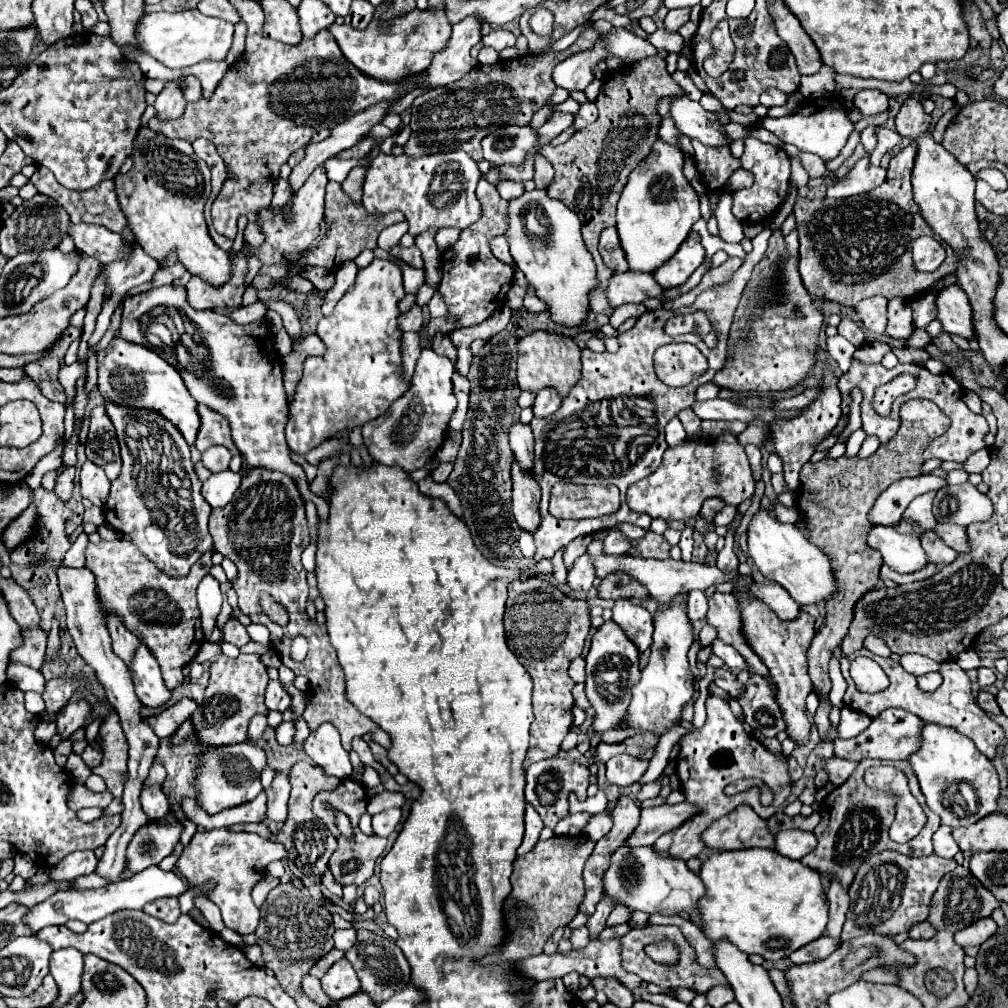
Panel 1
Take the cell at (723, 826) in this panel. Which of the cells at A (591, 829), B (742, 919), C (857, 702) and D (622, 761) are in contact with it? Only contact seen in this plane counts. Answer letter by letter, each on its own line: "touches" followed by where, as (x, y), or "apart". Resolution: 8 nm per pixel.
A: apart
B: touches (744, 848)
C: apart
D: apart

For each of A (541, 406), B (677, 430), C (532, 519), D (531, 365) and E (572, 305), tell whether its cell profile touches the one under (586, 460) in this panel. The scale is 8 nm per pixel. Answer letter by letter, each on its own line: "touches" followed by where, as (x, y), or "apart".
A: touches (551, 415)
B: touches (664, 431)
C: touches (539, 501)
D: touches (580, 376)
E: apart

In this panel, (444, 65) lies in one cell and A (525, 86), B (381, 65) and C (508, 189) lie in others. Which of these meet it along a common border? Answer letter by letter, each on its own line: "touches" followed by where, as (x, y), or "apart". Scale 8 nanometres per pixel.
A: touches (456, 80)
B: touches (438, 51)
C: apart

